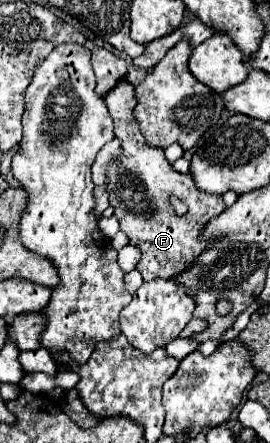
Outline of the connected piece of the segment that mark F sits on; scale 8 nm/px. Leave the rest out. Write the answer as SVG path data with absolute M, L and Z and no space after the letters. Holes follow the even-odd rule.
M122 79L106 93L106 105L114 119L114 135L122 143L122 155L112 159L106 169L106 191L110 205L114 207L114 215L120 221L120 231L128 235L130 245L136 245L142 251L142 259L136 269L142 273L144 281L176 277L194 265L200 251L210 249L210 243L202 241L200 235L206 223L226 209L226 203L220 195L198 191L190 175L174 171L170 161L164 157L164 149L146 143L132 113L136 107L134 85ZM172 195L188 205L188 215L178 217L174 213L174 207L170 205Z

